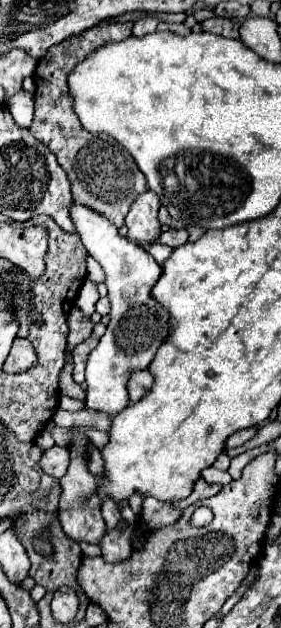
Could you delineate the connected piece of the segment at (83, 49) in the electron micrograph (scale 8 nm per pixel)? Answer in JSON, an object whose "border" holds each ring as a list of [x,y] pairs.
{"border":[[[102,23],[50,47],[50,51],[38,61],[38,67],[34,71],[36,113],[30,125],[32,135],[38,141],[46,143],[50,151],[58,157],[60,167],[66,171],[70,179],[72,197],[78,199],[78,203],[94,207],[94,211],[102,211],[102,215],[106,215],[116,227],[124,225],[124,217],[128,215],[130,205],[136,201],[136,197],[148,191],[146,177],[136,167],[128,151],[110,145],[108,135],[90,135],[88,131],[80,129],[66,91],[66,77],[72,71],[72,67],[78,61],[82,61],[94,47],[100,47],[108,41],[122,41],[130,33],[130,23]]]}

